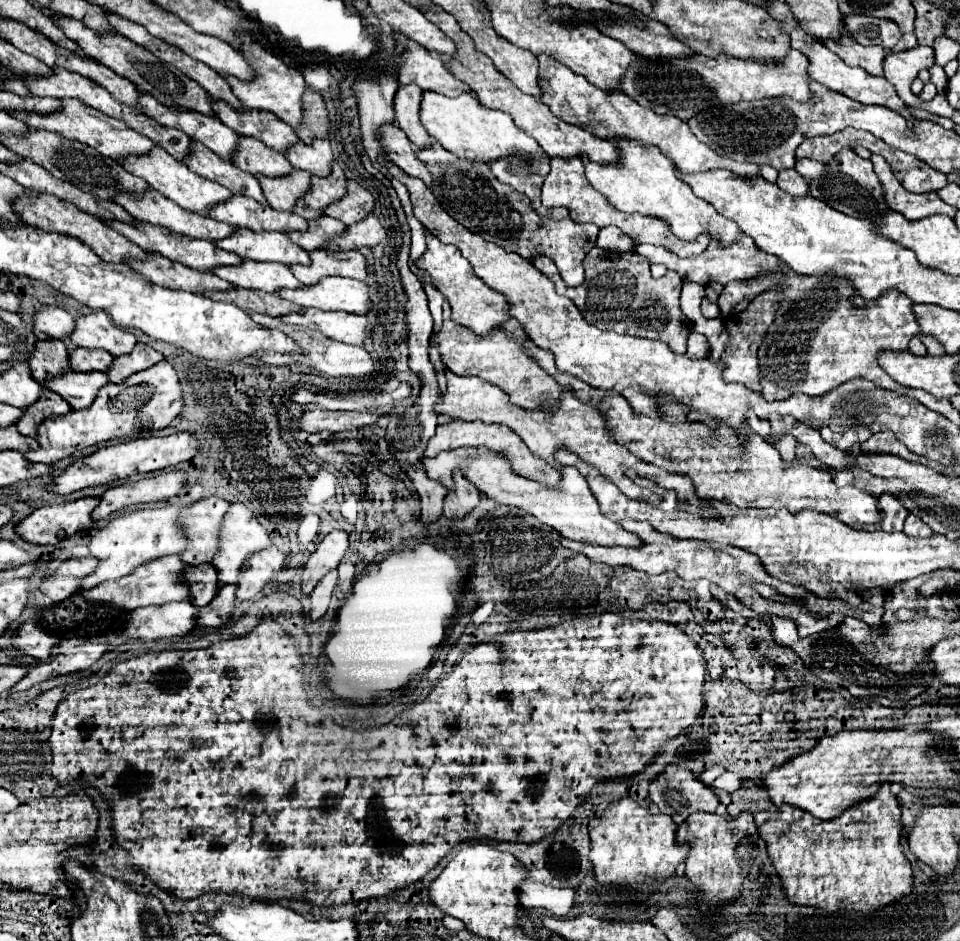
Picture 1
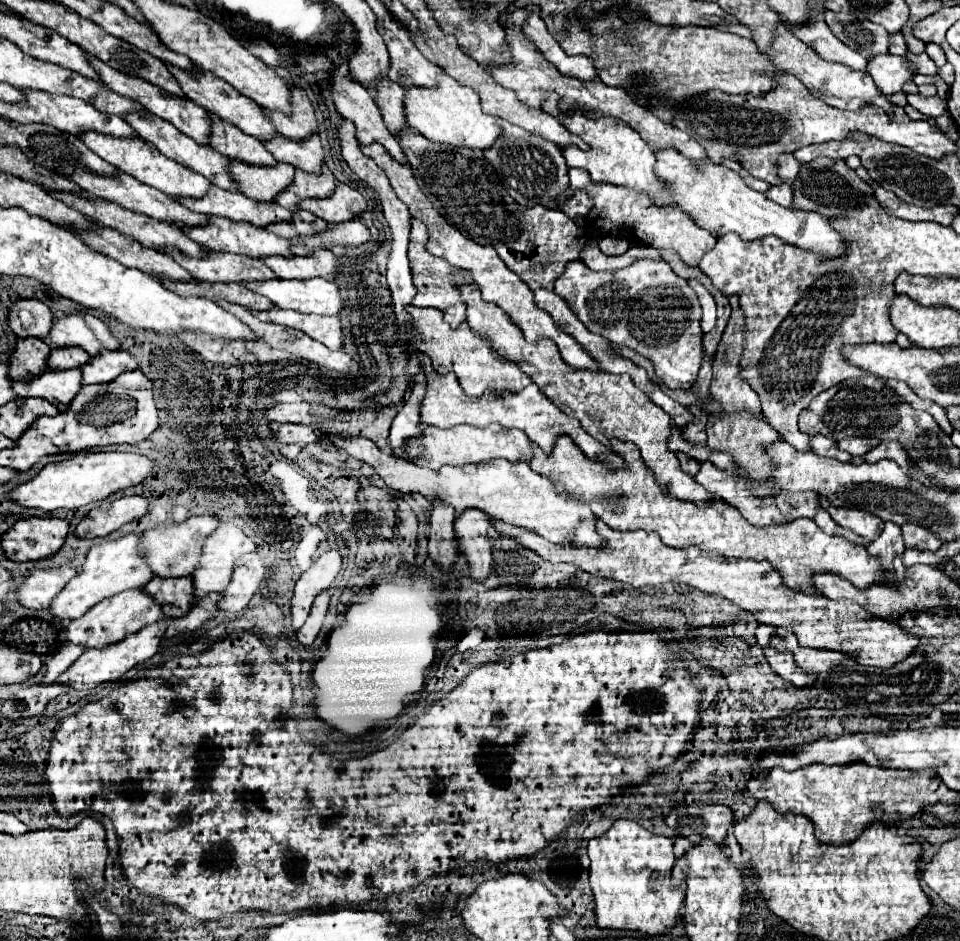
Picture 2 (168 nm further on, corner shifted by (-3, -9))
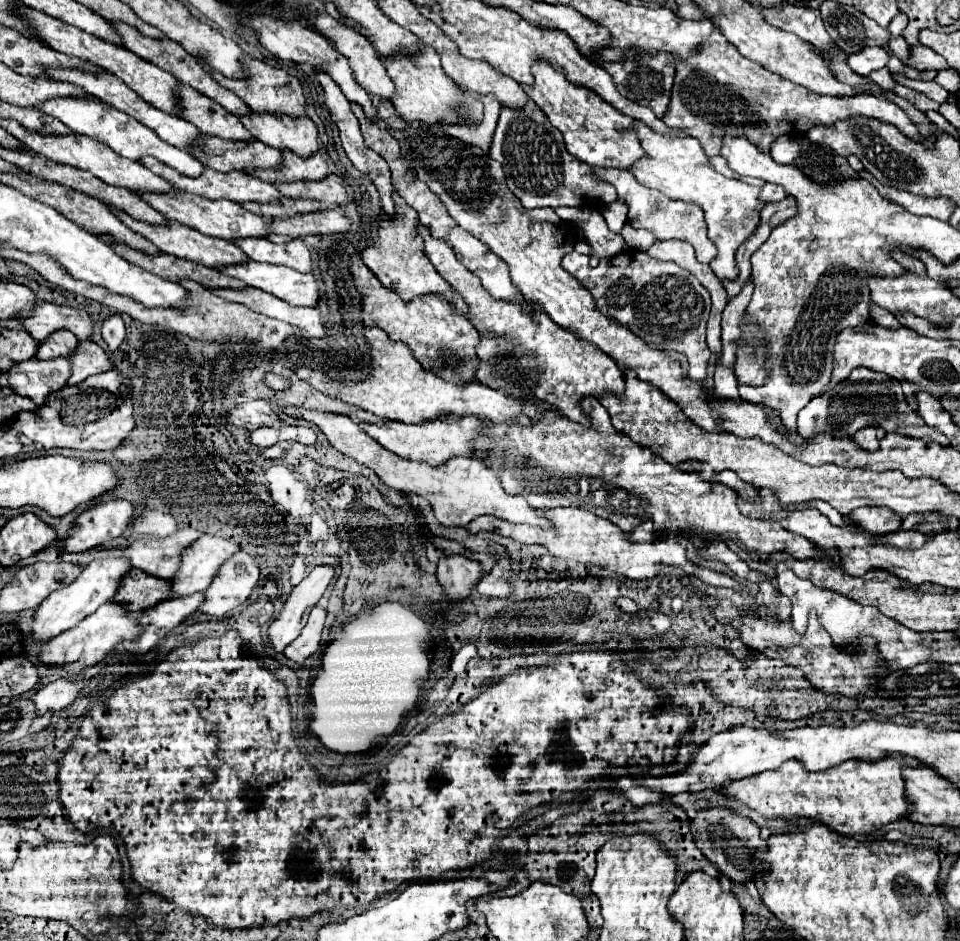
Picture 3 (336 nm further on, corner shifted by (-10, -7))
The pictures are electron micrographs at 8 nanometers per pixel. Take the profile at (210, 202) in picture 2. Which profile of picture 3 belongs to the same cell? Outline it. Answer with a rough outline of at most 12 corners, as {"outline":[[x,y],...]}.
{"outline":[[154,158],[142,164],[176,190],[208,200],[266,204],[282,200],[276,186],[242,172],[206,168],[186,178]]}

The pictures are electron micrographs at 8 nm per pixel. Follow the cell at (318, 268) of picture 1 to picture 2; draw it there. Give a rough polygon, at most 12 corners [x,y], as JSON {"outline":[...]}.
{"outline":[[329,250],[307,256],[267,256],[277,278],[309,280],[337,276]]}

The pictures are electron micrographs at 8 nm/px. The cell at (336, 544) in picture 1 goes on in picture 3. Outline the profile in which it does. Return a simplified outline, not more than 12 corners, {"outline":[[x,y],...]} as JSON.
{"outline":[[316,566],[268,630],[282,652],[306,626],[334,566]]}

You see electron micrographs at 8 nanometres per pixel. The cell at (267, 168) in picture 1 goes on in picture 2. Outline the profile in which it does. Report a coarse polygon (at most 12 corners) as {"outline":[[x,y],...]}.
{"outline":[[211,116],[211,146],[253,166],[277,164],[253,136]]}

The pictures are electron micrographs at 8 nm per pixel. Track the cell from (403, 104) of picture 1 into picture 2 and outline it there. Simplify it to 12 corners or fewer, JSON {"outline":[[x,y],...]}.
{"outline":[[387,76],[371,94],[393,134],[407,128],[405,90]]}

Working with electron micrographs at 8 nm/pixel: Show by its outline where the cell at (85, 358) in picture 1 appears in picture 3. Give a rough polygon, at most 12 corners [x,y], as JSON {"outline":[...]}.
{"outline":[[58,330],[40,344],[36,358],[70,358],[78,338]]}

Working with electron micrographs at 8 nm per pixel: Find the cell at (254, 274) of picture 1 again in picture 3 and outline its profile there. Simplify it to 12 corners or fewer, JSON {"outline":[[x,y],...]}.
{"outline":[[122,218],[130,230],[164,254],[208,268],[244,264],[250,258],[222,242],[180,226],[142,226]]}

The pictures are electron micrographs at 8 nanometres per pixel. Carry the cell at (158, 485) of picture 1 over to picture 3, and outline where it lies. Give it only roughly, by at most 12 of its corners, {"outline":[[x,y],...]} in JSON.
{"outline":[[112,500],[78,516],[64,550],[108,544],[128,528],[134,510]]}

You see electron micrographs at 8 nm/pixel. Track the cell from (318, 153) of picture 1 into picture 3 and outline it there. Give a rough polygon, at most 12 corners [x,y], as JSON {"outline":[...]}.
{"outline":[[242,118],[256,140],[300,158],[318,152],[310,118]]}

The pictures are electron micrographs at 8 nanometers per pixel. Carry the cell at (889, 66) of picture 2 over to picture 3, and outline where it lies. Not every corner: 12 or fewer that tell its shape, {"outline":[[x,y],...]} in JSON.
{"outline":[[876,46],[848,56],[860,76],[888,66],[890,54]]}

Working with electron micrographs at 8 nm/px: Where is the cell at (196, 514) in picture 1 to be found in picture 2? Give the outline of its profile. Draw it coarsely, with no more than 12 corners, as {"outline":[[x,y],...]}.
{"outline":[[215,516],[165,522],[143,532],[155,576],[191,576]]}

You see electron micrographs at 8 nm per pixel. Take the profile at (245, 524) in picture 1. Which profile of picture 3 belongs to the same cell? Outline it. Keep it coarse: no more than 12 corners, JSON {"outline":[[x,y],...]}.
{"outline":[[204,534],[182,554],[174,594],[204,592],[240,546]]}

